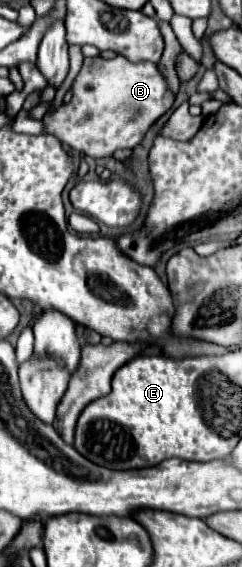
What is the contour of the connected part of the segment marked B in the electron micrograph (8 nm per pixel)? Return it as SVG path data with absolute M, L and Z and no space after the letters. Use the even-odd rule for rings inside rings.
M116 55L114 59L102 59L102 57L84 59L82 69L72 83L72 91L74 91L74 97L70 99L70 103L62 104L58 108L58 113L47 112L44 115L44 133L56 135L68 147L72 147L88 157L94 157L94 159L106 159L106 157L112 157L114 151L118 151L118 149L134 149L136 145L140 145L146 131L174 103L174 97L168 91L168 85L154 63L134 65L120 55Z

